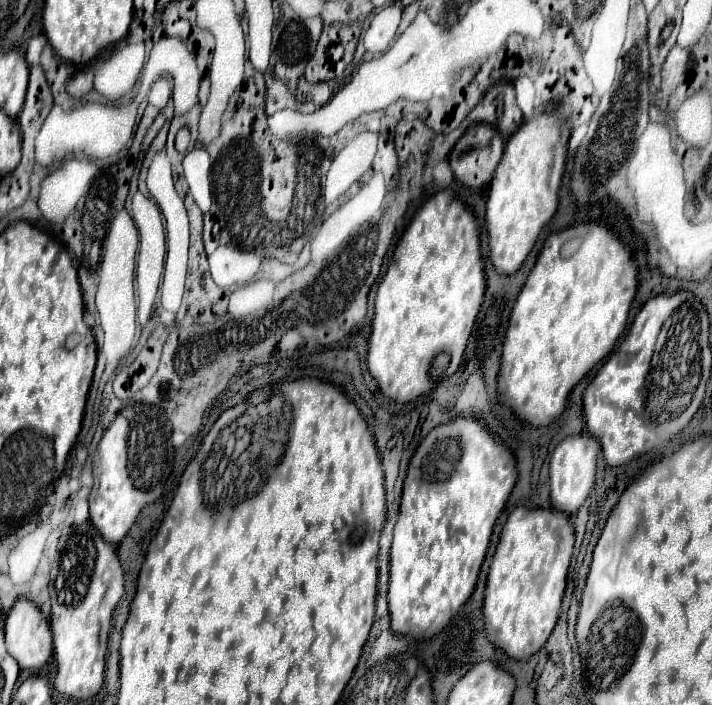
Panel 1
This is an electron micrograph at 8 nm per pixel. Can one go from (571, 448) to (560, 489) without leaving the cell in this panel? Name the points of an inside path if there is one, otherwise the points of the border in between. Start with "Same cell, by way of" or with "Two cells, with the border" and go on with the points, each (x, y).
Same cell, by way of (569, 471)

